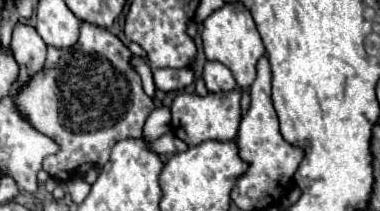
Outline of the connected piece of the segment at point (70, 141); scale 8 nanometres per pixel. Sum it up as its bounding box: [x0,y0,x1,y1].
[16,23,154,181]

